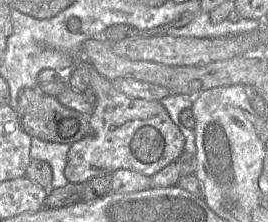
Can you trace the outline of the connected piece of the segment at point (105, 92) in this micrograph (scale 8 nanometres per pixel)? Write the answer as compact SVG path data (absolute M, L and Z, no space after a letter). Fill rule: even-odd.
M85 57L74 68L86 72L97 102L90 115L90 134L71 144L64 174L70 183L125 169L152 177L184 152L185 138L157 100L132 98L118 91L111 80L101 75Z

